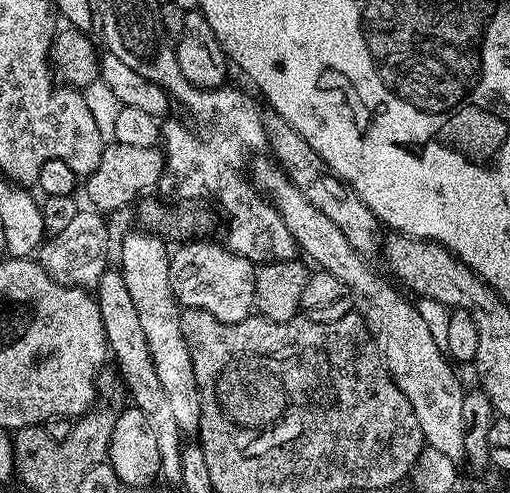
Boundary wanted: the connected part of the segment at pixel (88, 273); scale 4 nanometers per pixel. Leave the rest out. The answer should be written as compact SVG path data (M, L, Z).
M80 210L75 217L69 221L69 226L61 230L61 234L47 236L39 246L37 253L37 263L57 282L61 282L70 288L86 288L93 290L101 282L101 276L107 272L109 261L107 261L107 251L111 248L111 232L107 229L104 213L98 210Z

